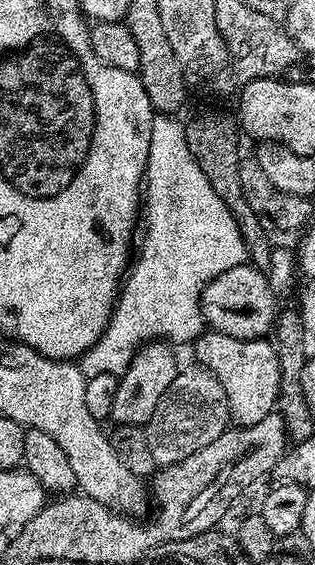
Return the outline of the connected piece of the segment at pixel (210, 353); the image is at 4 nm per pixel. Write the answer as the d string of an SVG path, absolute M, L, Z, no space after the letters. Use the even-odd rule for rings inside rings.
M206 329L194 340L192 350L198 358L195 359L197 366L205 367L217 377L220 385L224 385L231 424L256 425L256 421L264 421L264 417L275 414L279 406L281 369L277 349L269 338L241 339Z

